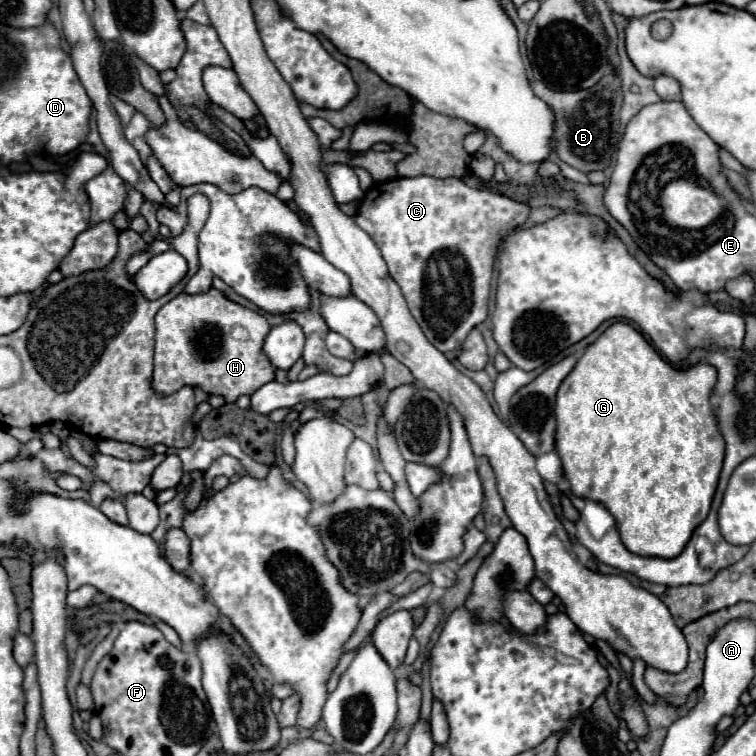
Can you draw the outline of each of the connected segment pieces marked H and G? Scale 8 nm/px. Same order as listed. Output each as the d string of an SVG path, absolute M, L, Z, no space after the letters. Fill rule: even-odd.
M215 288L193 296L179 294L171 302L167 302L155 316L155 360L151 386L159 396L171 396L183 386L201 388L207 394L219 394L225 398L225 402L235 402L239 396L251 396L259 386L271 382L275 374L273 366L261 354L263 338L269 334L269 330L271 326L261 314L227 300ZM239 326L241 336L235 334L235 328Z
M615 322L585 350L559 386L555 446L571 492L605 504L617 522L621 542L633 554L675 558L709 514L725 458L725 440L711 406L715 382L715 366L697 362L687 370L675 370L639 330L627 322Z

